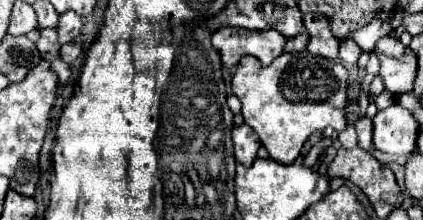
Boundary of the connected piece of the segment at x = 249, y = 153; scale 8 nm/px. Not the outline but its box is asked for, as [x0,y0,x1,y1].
[232,124,260,168]

